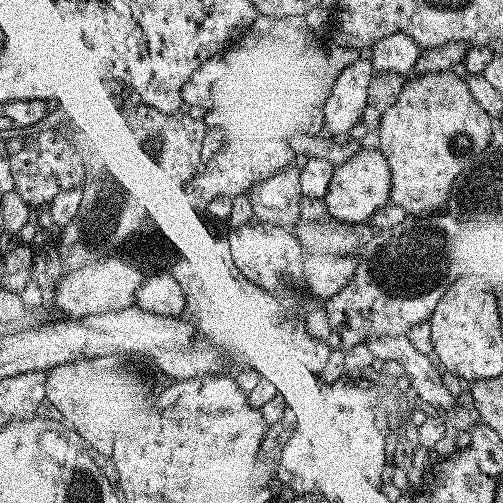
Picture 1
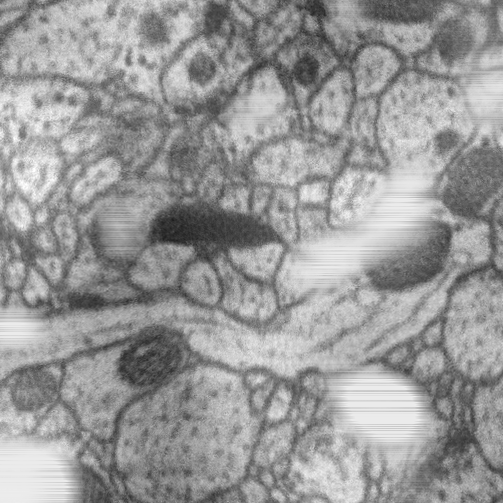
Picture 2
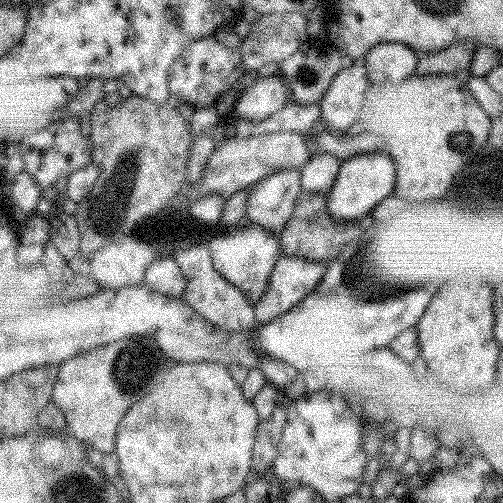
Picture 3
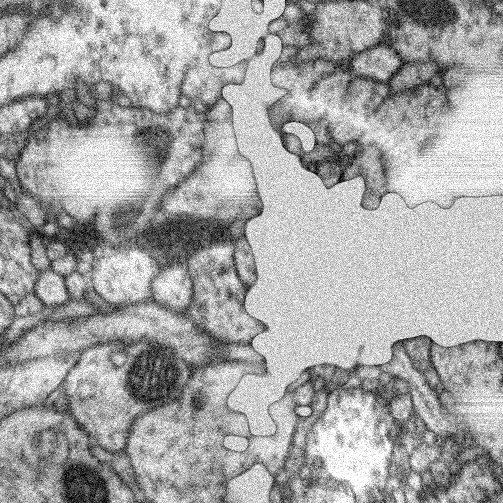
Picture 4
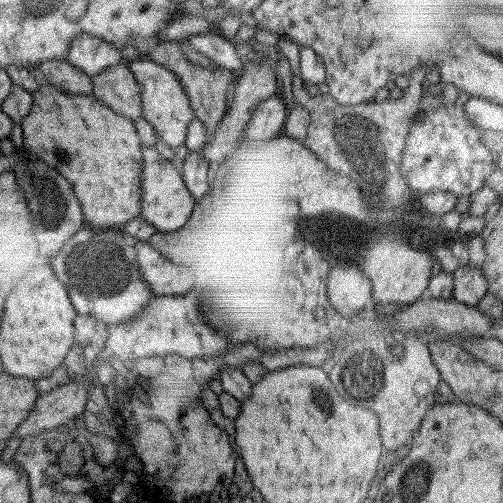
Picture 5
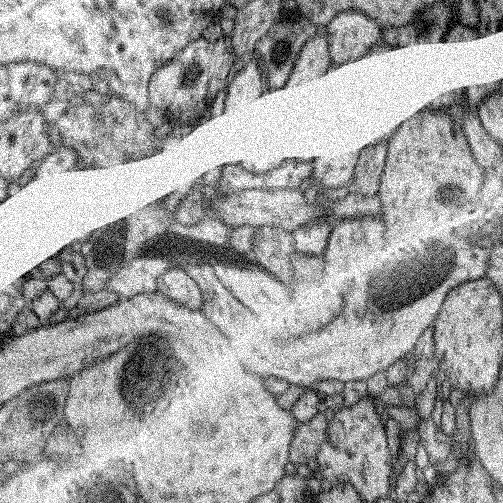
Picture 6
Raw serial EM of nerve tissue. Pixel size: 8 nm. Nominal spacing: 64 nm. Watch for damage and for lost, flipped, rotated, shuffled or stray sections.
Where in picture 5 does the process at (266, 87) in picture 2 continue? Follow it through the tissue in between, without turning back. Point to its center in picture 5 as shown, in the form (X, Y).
(266, 121)

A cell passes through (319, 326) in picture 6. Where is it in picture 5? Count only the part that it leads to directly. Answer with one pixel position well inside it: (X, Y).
(163, 279)

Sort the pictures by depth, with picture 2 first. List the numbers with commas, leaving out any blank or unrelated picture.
2, 6, 3, 1, 4, 5

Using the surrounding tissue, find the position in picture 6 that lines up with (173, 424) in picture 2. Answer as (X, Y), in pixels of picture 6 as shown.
(189, 440)

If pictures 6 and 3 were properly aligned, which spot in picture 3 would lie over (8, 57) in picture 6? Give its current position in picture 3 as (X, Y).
(43, 68)

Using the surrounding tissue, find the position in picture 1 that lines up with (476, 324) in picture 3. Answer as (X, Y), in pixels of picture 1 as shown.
(484, 326)

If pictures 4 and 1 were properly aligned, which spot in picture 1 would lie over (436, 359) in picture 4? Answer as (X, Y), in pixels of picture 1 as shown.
(435, 342)

